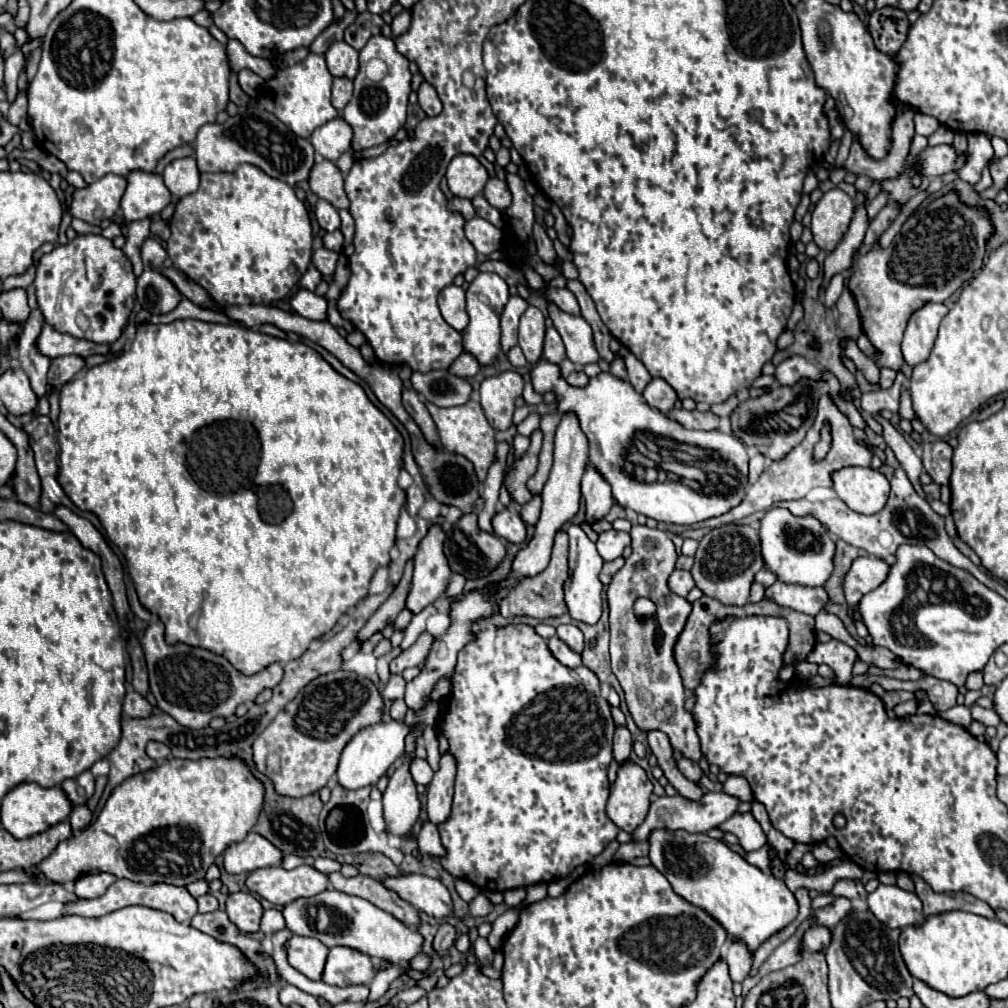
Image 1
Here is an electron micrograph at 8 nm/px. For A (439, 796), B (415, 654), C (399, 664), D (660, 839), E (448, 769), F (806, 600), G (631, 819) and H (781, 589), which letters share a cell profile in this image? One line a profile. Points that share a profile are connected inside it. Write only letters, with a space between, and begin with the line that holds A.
A E
B C
D
F H
G

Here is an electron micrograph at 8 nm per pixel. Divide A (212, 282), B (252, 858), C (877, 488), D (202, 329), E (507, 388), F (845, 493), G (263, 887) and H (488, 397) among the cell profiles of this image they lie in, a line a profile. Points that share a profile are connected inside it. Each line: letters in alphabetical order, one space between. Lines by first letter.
A
B
C F
D
E H
G

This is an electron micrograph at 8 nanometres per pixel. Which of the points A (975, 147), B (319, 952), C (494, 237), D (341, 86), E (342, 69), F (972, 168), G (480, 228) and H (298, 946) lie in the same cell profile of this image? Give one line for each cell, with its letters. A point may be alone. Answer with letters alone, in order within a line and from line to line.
A F
B H
C G
D
E

